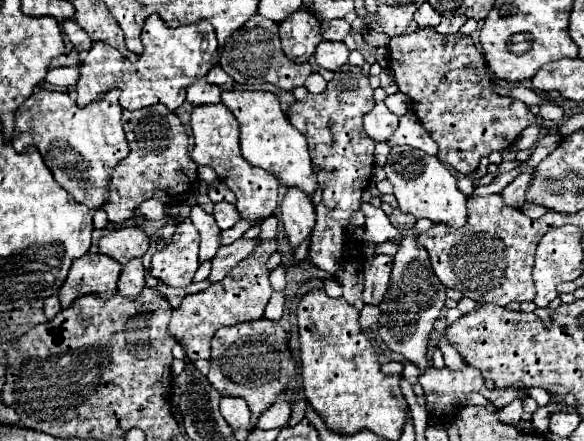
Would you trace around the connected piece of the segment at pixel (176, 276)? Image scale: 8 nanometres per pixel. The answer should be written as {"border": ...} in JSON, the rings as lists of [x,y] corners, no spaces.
{"border":[[[190,220],[176,226],[172,242],[152,256],[150,274],[168,286],[188,286],[200,266],[200,234]]]}

